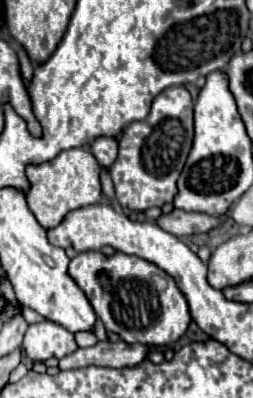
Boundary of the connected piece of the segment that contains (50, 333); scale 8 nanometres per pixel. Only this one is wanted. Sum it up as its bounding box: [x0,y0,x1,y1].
[22,321,78,363]

